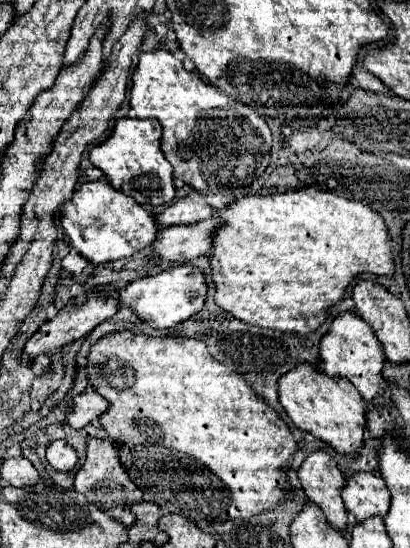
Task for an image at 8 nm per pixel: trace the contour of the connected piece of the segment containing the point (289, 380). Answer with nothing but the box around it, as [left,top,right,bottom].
[278,362,368,454]

